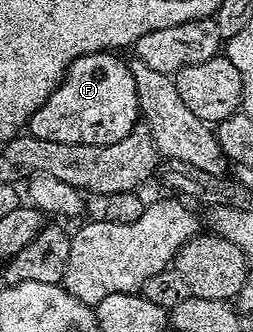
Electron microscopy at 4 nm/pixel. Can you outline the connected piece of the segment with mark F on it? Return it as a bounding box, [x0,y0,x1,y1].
[27,52,141,144]

